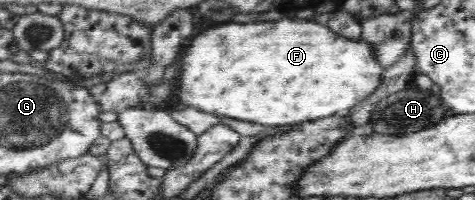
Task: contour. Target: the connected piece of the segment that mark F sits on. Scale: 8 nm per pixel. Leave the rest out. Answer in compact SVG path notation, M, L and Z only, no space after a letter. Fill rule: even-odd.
M276 20L276 22L250 22L250 24L222 24L218 28L208 28L196 35L188 48L182 54L180 60L180 68L178 68L178 100L190 108L214 114L220 119L240 120L244 123L261 124L266 127L284 126L284 124L301 125L304 122L312 122L318 118L326 118L326 116L334 116L338 110L346 110L352 108L354 104L358 104L360 100L364 100L368 94L374 92L374 88L380 82L380 76L383 75L382 67L378 65L370 46L362 41L348 42L344 38L338 38L336 34L332 34L326 25L314 24L314 22L302 22L302 20Z

